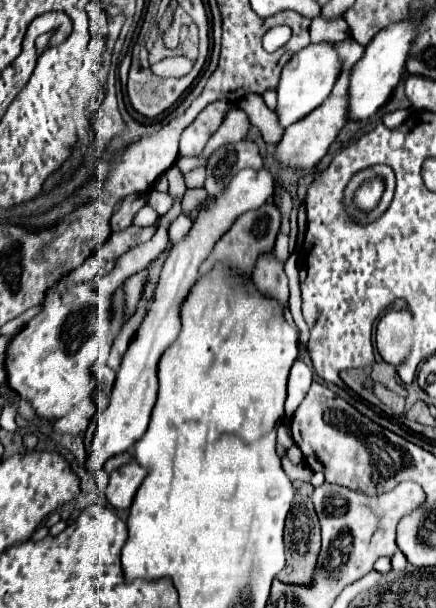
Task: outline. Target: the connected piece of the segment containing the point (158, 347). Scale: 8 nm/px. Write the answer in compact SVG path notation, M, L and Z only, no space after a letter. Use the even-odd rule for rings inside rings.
M265 168L241 170L233 178L229 188L223 192L223 196L215 198L211 204L207 204L199 210L189 236L183 242L179 242L177 246L173 246L173 250L169 252L169 256L161 268L161 278L157 284L155 302L151 306L151 312L143 320L135 338L131 340L129 350L121 362L121 368L117 370L117 380L115 380L113 392L111 392L111 402L109 402L107 410L103 410L97 416L97 430L93 434L91 446L87 450L87 460L85 460L87 472L97 474L109 458L113 458L117 454L133 452L135 442L145 434L149 416L151 416L151 408L155 406L155 400L157 400L157 362L159 362L161 354L165 352L165 348L177 338L177 334L181 330L179 308L181 308L181 302L187 298L191 286L199 278L197 270L199 270L201 262L209 256L215 242L221 238L221 234L225 234L225 230L229 230L229 226L235 222L235 218L239 214L257 210L259 206L265 204L265 200L271 194L273 194L273 176L269 174L269 170L265 170Z

